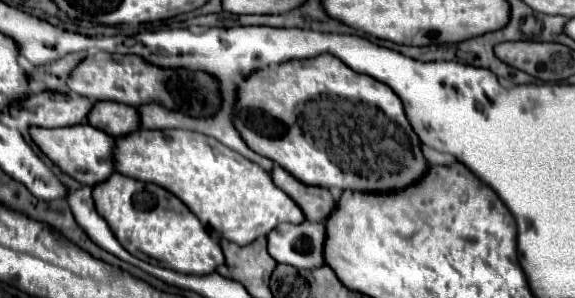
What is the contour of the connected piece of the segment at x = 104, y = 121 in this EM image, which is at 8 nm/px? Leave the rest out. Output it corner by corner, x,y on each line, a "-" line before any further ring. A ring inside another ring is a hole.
95,102
93,114
87,120
91,126
107,132
109,136
127,136
131,132
141,130
141,116
137,108
129,108
127,104
113,102

